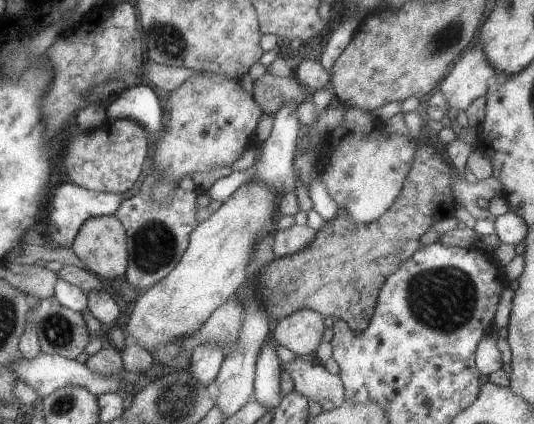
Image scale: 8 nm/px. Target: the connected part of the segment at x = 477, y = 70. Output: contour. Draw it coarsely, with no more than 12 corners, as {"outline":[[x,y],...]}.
{"outline":[[473,49],[441,81],[448,108],[488,93],[495,67]]}

